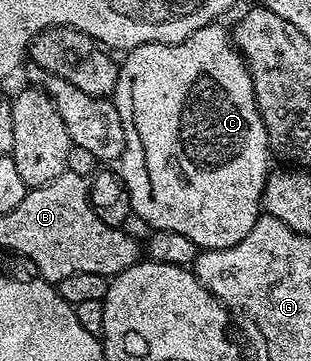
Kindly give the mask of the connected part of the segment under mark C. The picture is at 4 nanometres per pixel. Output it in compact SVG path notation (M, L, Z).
M224 22L209 23L203 29L191 33L178 43L141 43L128 52L125 60L121 59L118 69L118 81L112 93L112 101L117 106L119 121L123 121L123 137L125 148L119 160L119 174L125 182L127 193L131 197L133 215L141 218L153 231L170 231L179 233L191 241L195 241L198 249L214 251L227 249L239 245L247 233L255 225L255 221L263 214L261 198L265 192L265 183L269 180L271 170L271 148L267 129L263 125L263 117L259 117L259 109L255 101L255 89L251 81L249 68L245 66L245 58L237 50L232 38L230 28L224 27Z

